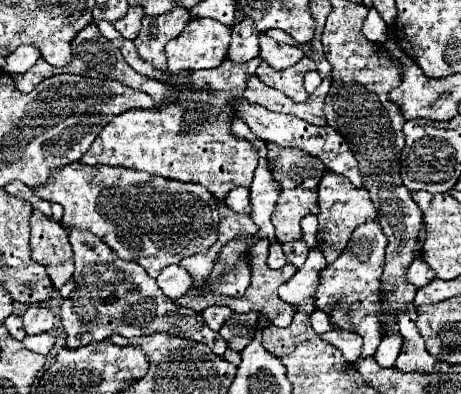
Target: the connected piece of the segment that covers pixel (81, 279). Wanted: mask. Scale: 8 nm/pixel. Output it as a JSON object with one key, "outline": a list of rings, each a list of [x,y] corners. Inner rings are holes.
{"outline":[[[69,230],[69,242],[75,252],[73,280],[77,286],[71,296],[63,300],[63,306],[59,310],[69,348],[85,346],[89,342],[101,342],[113,334],[121,334],[125,338],[139,338],[167,332],[171,336],[203,342],[217,356],[223,356],[227,344],[219,336],[219,332],[211,330],[205,324],[201,312],[197,314],[193,308],[183,308],[169,300],[157,286],[157,280],[151,278],[139,264],[125,260],[121,262],[117,256],[113,256],[113,252],[109,252],[109,246],[91,232]]]}

